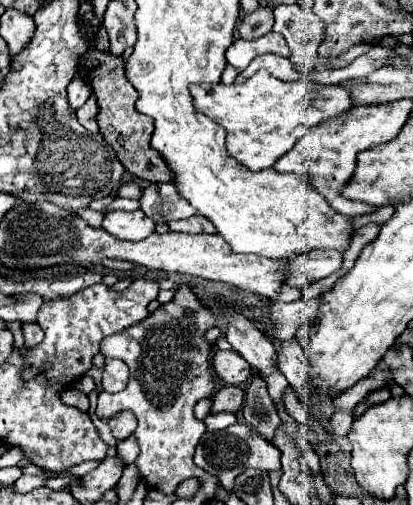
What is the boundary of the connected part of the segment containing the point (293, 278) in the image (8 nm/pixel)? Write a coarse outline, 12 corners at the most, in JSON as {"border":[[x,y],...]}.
{"border":[[337,249],[289,259],[287,285],[307,287],[343,265]]}

